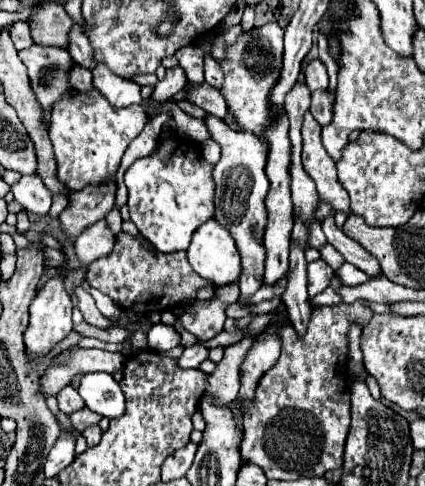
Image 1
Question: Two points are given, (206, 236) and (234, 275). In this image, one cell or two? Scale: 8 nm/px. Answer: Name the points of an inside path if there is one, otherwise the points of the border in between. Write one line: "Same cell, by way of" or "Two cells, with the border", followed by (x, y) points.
Same cell, by way of (218, 256)

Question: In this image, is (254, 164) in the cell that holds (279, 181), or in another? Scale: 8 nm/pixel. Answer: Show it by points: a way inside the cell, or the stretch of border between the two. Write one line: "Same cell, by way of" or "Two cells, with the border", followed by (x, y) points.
Two cells, with the border (243, 130), (255, 133), (255, 136), (260, 136), (267, 143), (267, 165), (265, 166), (265, 172), (270, 182), (269, 193), (265, 200), (267, 219)

